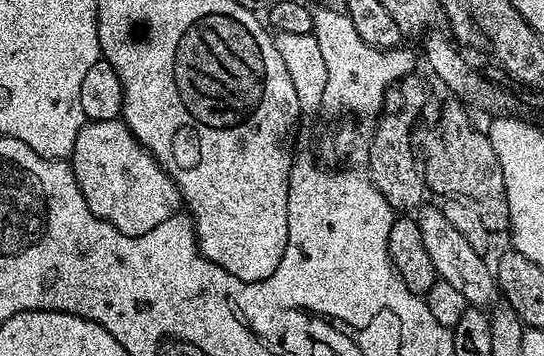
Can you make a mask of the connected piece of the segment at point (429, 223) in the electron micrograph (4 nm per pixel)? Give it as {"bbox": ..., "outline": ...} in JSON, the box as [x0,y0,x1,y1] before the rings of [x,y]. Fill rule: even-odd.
{"bbox":[418,206,498,309],"outline":[[[424,206],[419,209],[418,223],[422,232],[422,242],[426,246],[426,254],[430,254],[430,262],[434,262],[434,270],[439,279],[450,282],[462,293],[462,298],[473,309],[495,305],[498,300],[496,278],[490,264],[484,261],[485,257],[458,230],[454,230],[449,217],[440,212],[439,207]]]}

